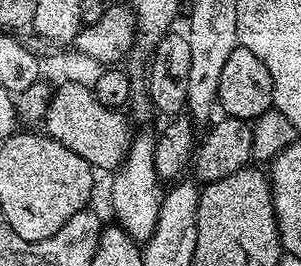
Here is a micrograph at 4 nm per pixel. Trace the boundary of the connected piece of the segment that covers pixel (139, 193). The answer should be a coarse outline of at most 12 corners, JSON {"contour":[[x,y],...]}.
{"contour":[[133,134],[112,179],[115,226],[147,241],[166,190],[157,136]]}

